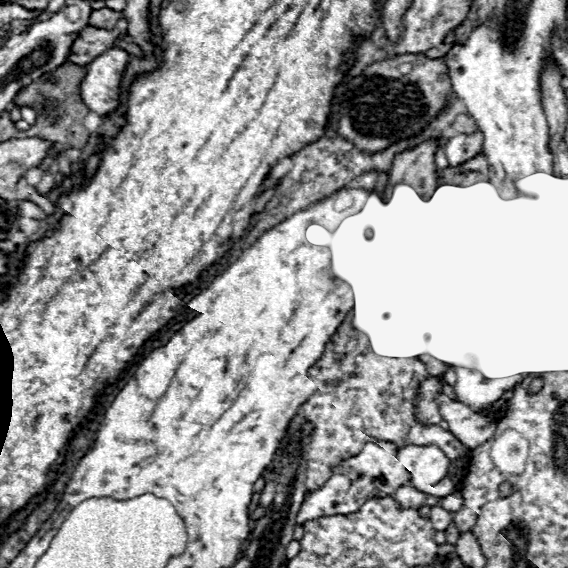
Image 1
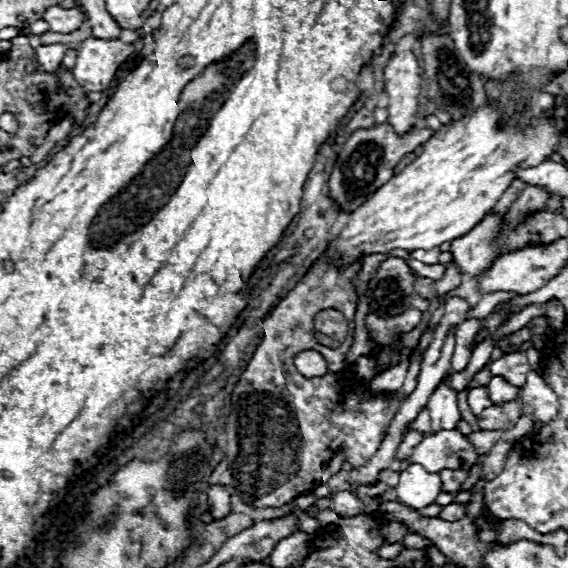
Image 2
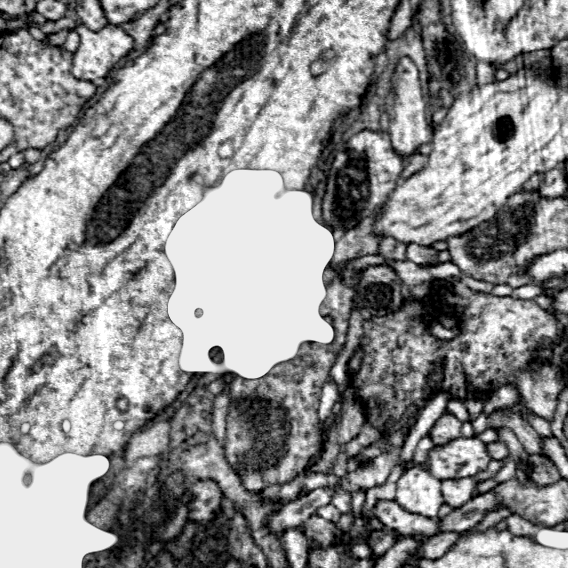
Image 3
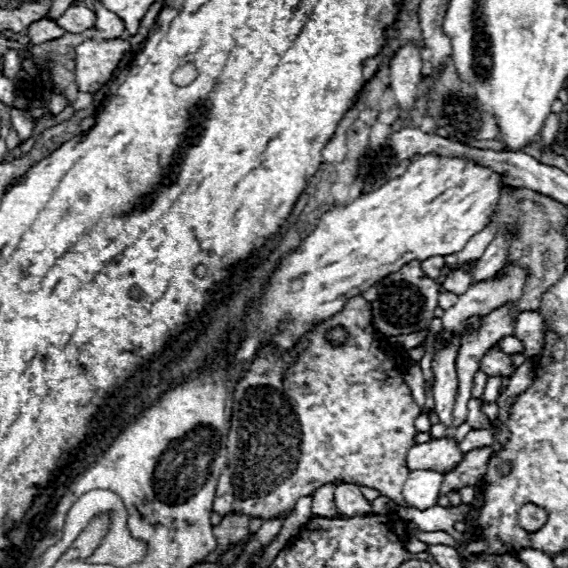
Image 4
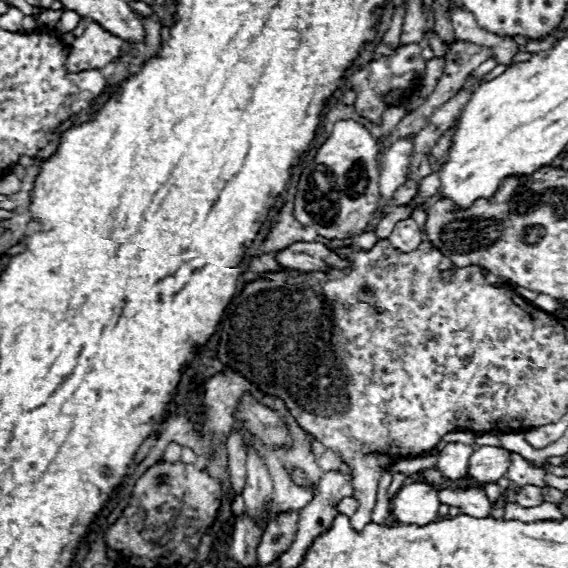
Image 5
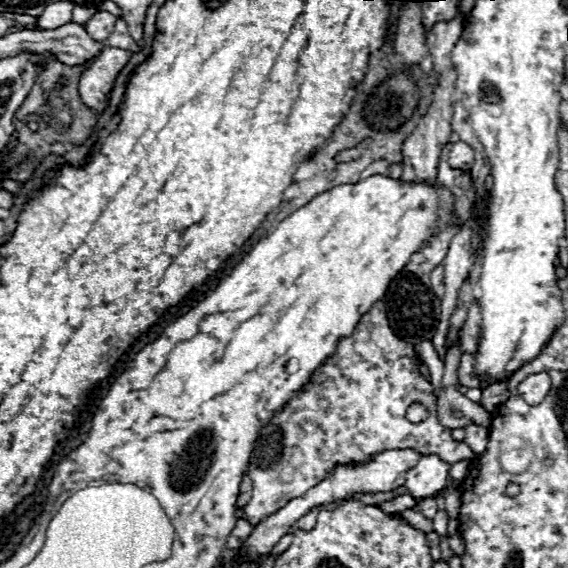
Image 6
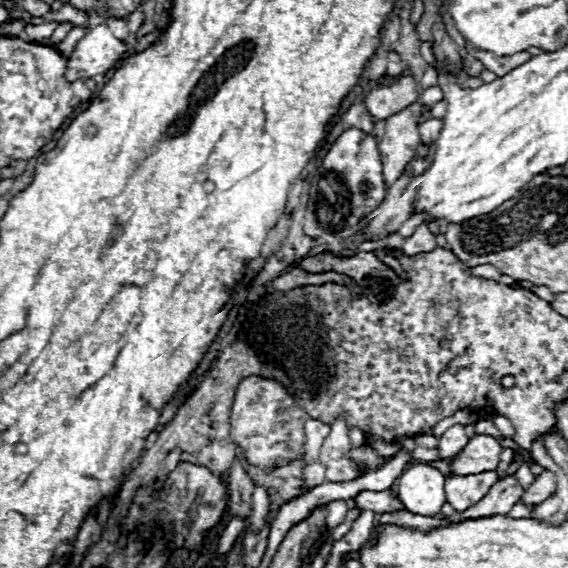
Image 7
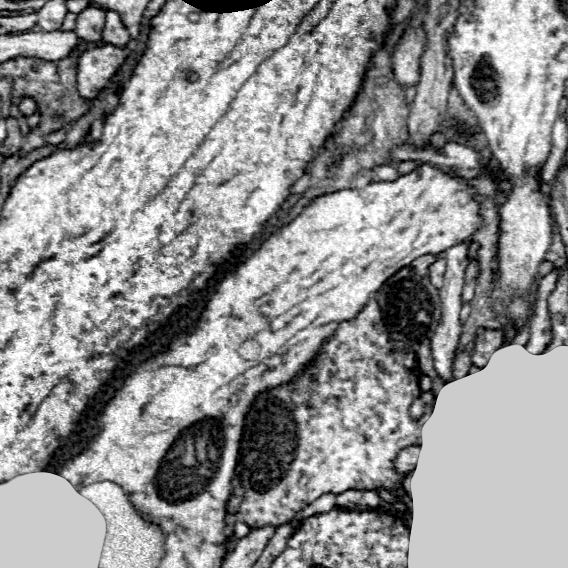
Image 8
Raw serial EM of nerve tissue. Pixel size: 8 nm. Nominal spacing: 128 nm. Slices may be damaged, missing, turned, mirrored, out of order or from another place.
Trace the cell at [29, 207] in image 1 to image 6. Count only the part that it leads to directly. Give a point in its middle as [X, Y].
[4, 200]

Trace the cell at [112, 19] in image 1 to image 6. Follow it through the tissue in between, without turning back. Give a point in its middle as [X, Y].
[101, 26]

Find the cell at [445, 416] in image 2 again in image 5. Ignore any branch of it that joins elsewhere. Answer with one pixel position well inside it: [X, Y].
[453, 462]

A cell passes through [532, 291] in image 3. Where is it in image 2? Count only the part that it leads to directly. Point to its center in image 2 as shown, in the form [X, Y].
[488, 304]

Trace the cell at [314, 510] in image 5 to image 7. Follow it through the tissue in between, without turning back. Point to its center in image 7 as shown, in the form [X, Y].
[296, 547]

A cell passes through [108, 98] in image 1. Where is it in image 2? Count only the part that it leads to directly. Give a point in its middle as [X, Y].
[98, 60]

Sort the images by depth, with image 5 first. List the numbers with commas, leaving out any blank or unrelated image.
5, 7, 3, 2, 4, 8, 6, 1

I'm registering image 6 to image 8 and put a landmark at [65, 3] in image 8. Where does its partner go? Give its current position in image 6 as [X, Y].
[65, 3]

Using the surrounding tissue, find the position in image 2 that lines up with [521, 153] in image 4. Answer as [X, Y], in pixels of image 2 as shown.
[519, 148]

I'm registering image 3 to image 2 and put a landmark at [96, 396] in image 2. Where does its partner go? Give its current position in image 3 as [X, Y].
[94, 391]

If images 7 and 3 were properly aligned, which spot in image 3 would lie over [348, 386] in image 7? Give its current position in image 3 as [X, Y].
[341, 390]

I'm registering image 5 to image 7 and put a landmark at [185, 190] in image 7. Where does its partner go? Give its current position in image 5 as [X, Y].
[186, 184]

